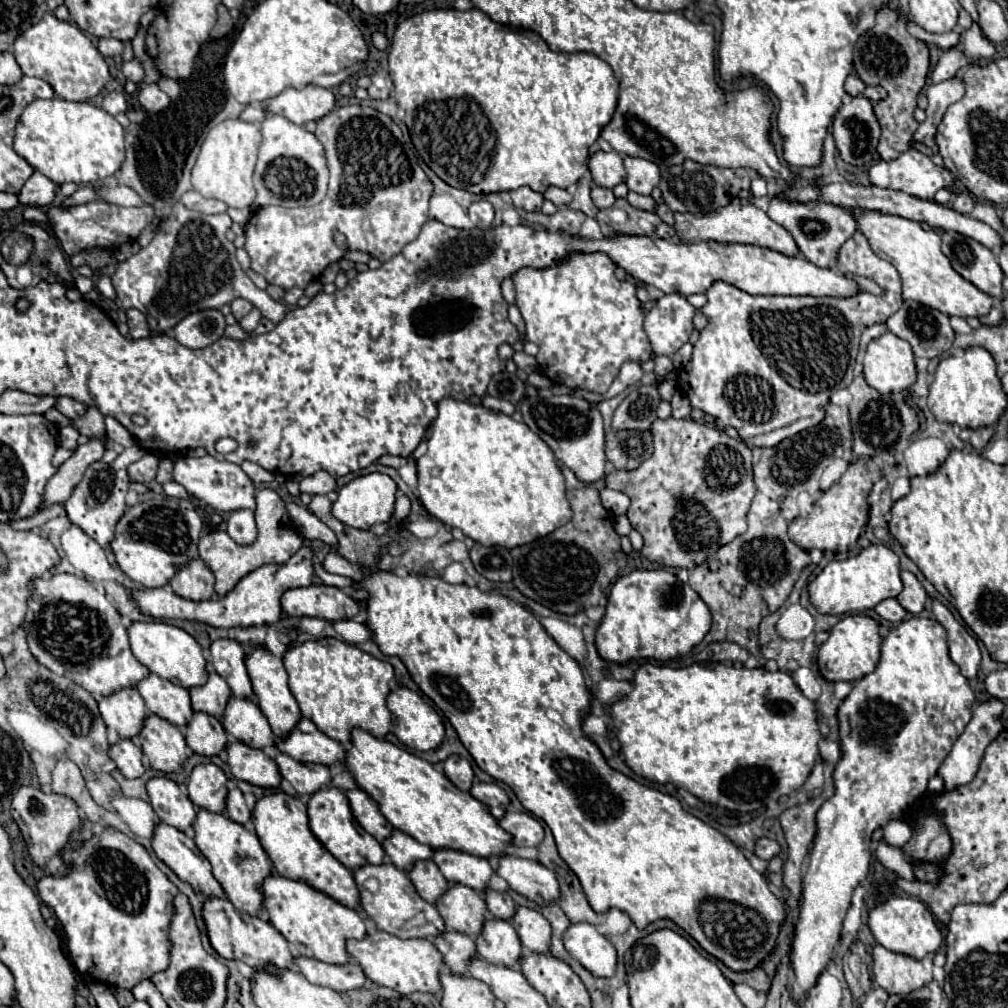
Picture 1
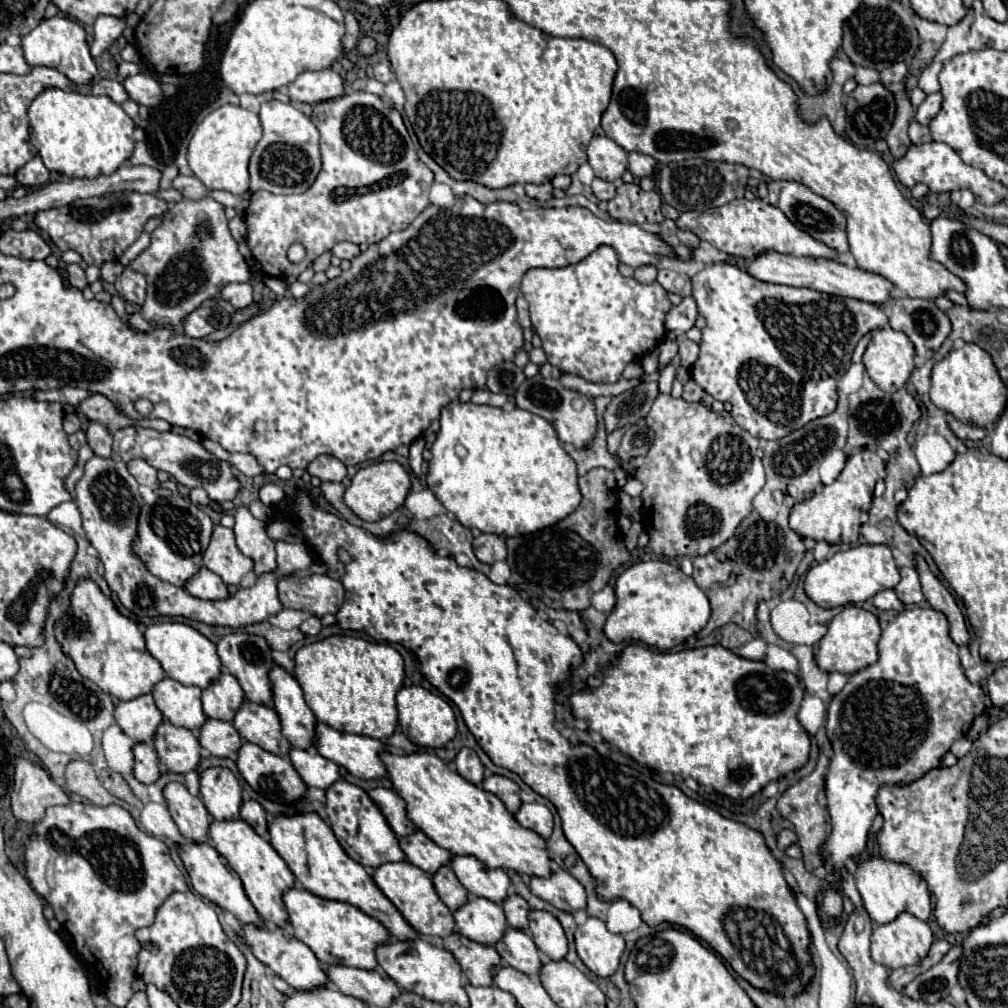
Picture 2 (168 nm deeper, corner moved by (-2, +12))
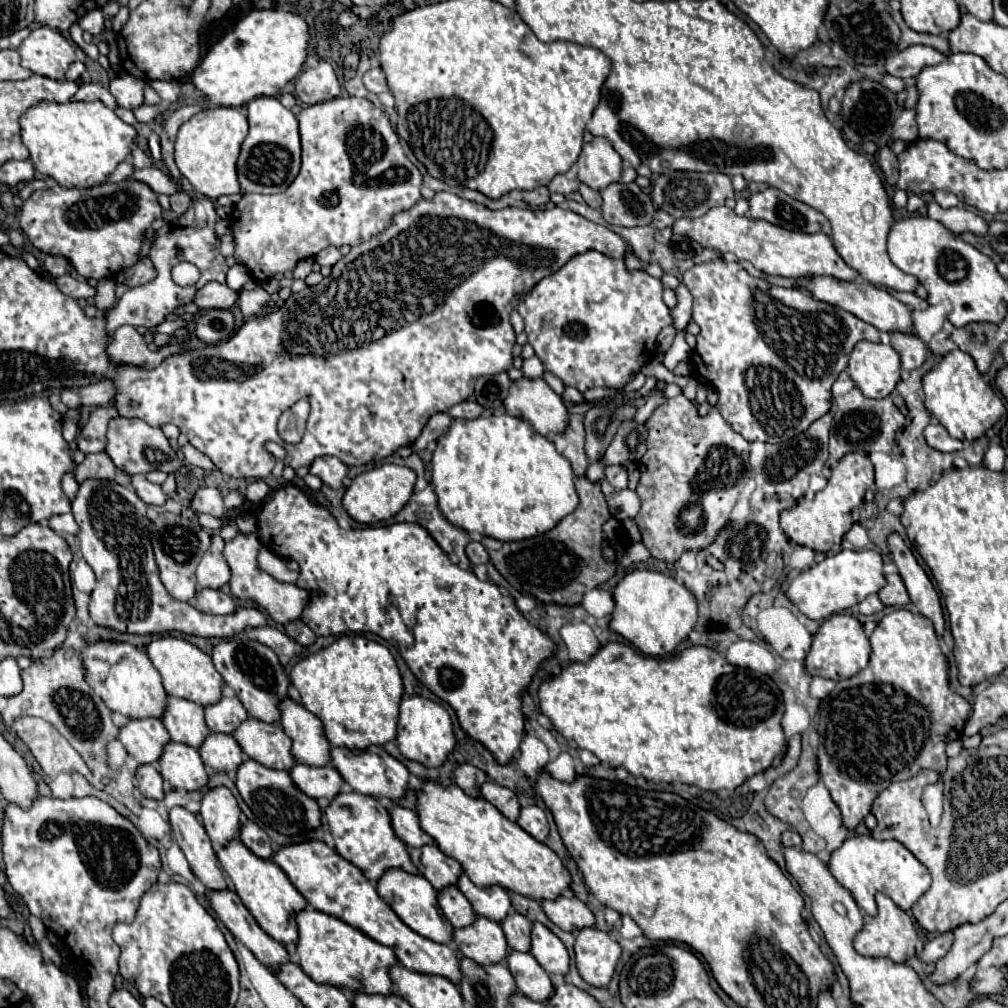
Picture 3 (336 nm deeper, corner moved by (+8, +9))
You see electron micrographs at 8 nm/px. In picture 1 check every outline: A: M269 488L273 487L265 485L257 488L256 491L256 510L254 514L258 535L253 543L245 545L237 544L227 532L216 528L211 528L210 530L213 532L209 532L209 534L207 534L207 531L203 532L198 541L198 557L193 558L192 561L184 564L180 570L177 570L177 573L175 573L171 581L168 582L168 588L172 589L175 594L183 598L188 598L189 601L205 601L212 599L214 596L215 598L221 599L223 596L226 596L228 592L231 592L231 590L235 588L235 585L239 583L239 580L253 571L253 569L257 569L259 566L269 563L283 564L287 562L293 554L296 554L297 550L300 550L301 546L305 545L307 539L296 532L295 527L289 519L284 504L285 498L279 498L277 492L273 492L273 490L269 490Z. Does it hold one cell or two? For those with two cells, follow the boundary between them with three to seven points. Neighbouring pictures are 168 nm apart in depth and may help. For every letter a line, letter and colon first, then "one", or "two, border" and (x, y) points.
A: two, border (198, 557), (204, 561), (212, 572), (214, 577), (213, 592), (215, 595)

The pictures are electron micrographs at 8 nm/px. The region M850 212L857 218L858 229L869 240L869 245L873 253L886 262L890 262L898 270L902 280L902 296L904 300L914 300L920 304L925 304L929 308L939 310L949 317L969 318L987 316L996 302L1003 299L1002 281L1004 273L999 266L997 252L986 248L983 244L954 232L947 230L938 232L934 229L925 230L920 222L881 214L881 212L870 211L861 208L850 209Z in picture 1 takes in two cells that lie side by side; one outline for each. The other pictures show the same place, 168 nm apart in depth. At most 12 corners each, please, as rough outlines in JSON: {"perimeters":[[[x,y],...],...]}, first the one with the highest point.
{"perimeters":[[[850,209],[904,300],[949,317],[987,316],[994,298],[954,270],[941,232]],[[954,230],[941,250],[954,270],[995,302],[1004,295],[997,252]]]}

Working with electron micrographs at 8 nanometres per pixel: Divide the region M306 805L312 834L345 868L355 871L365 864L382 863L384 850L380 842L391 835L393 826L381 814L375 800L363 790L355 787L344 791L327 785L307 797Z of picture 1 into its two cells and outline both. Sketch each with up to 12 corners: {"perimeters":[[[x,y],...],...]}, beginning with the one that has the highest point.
{"perimeters":[[[344,790],[307,797],[312,834],[345,868],[382,863]],[[359,787],[346,790],[353,817],[379,842],[393,826]]]}

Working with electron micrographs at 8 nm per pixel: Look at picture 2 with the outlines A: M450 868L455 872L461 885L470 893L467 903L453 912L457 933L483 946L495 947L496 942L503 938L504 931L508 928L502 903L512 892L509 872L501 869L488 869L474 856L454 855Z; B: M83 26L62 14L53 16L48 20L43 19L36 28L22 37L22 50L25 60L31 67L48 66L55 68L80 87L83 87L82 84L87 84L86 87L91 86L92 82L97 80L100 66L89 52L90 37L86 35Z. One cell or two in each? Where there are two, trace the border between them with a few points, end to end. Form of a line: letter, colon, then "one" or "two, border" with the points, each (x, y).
A: two, border (470, 894), (473, 893), (480, 897), (486, 897), (501, 905)
B: one

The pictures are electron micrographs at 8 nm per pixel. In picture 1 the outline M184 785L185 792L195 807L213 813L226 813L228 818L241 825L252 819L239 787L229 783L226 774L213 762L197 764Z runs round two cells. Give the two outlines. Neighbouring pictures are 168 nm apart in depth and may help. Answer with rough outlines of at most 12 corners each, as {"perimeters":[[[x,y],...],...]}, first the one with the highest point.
{"perimeters":[[[213,762],[184,785],[195,807],[224,813],[230,783]],[[228,787],[224,813],[241,825],[252,819],[241,789]]]}

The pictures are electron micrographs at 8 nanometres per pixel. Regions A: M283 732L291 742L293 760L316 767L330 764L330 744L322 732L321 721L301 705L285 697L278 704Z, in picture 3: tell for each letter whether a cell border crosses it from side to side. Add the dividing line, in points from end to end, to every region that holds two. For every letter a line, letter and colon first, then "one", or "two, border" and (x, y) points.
A: one

